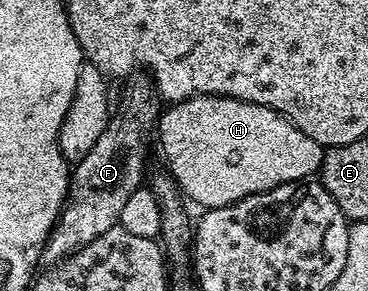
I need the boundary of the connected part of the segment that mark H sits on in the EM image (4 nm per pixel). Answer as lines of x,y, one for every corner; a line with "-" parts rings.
199,94
196,98
168,105
166,109
157,118
159,142
167,157
166,169
178,189
202,208
227,206
250,194
263,194
266,190
284,186
286,182
302,182
318,175
324,147
269,108
236,98
222,98
219,94

